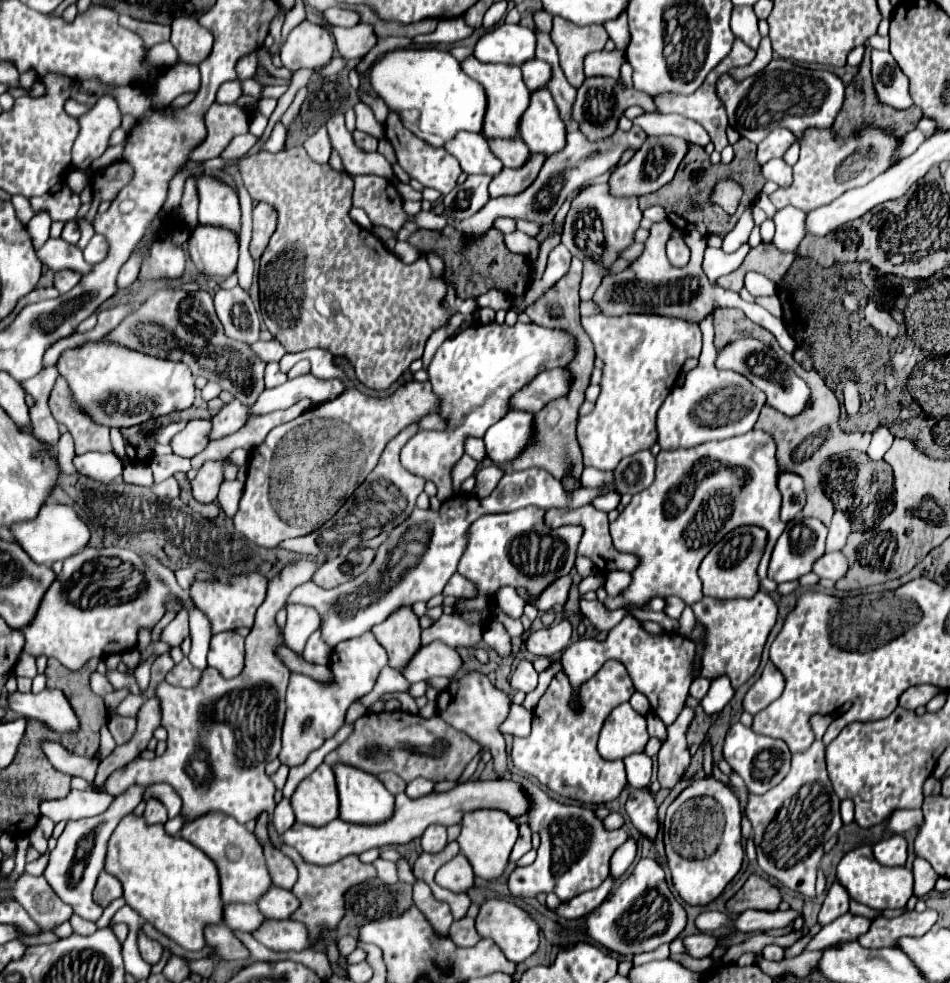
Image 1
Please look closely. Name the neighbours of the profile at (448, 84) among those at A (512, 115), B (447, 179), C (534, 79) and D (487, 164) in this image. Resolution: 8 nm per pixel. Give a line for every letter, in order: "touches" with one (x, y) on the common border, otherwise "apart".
A: touches (483, 91)
B: touches (414, 133)
C: apart
D: touches (460, 131)

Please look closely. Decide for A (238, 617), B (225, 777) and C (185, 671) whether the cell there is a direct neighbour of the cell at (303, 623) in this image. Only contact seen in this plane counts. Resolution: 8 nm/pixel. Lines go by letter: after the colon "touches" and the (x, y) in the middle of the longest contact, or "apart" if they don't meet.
A: apart
B: touches (282, 636)
C: apart

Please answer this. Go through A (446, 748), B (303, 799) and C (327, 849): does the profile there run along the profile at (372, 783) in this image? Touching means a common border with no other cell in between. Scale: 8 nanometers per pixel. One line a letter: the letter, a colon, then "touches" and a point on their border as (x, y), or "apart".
A: touches (355, 767)
B: touches (337, 791)
C: touches (374, 823)

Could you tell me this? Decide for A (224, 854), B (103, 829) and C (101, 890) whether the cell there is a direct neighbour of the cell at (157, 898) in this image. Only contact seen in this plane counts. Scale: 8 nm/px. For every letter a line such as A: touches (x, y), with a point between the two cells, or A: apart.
A: touches (210, 858)
B: touches (109, 838)
C: touches (116, 878)

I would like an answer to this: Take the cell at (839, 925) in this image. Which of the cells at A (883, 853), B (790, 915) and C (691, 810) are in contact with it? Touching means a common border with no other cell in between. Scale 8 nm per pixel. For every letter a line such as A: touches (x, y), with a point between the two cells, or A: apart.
A: apart
B: apart
C: apart

